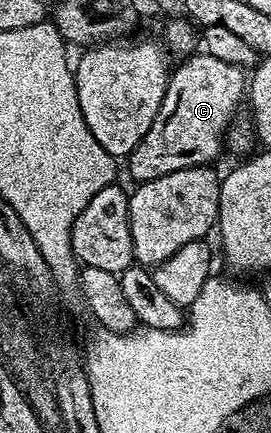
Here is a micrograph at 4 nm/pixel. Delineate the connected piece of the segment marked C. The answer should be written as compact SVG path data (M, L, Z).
M206 53L188 55L180 62L179 68L170 72L167 80L167 92L161 101L161 109L157 109L157 117L153 117L153 125L149 125L149 133L141 137L131 154L126 156L127 171L135 178L136 184L153 181L157 177L165 177L165 173L177 173L177 169L190 167L206 167L214 164L215 158L225 147L225 132L236 118L235 110L239 102L244 102L245 92L249 87L249 79L244 68L231 65L229 61L220 61L217 57Z

